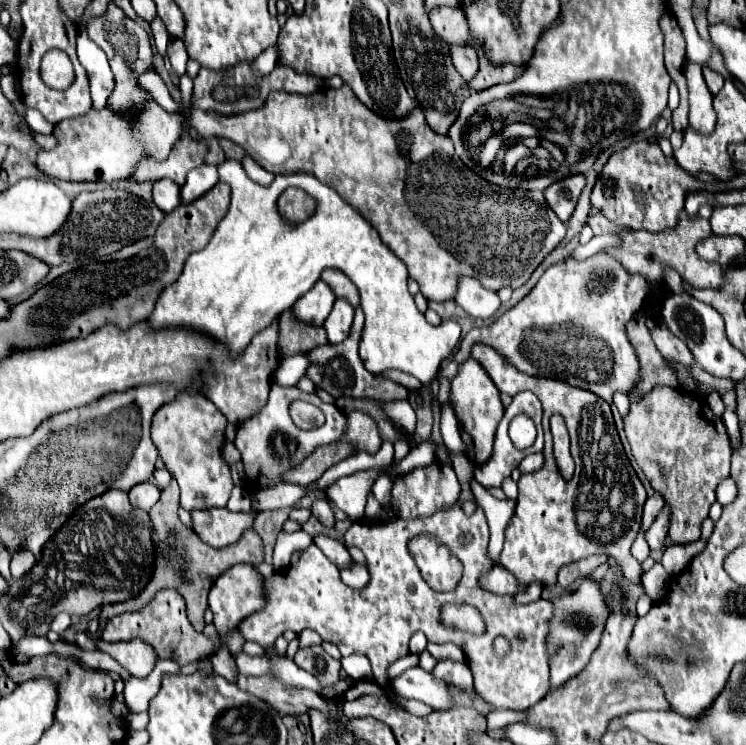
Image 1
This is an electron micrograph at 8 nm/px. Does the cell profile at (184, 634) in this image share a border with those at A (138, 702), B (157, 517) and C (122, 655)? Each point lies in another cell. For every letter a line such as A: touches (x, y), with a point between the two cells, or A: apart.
A: touches (169, 660)
B: touches (151, 600)
C: touches (133, 639)

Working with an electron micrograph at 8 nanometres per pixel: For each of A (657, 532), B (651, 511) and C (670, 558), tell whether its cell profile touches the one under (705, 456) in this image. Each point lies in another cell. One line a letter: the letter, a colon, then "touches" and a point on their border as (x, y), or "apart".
A: touches (668, 519)
B: touches (661, 497)
C: touches (686, 543)

